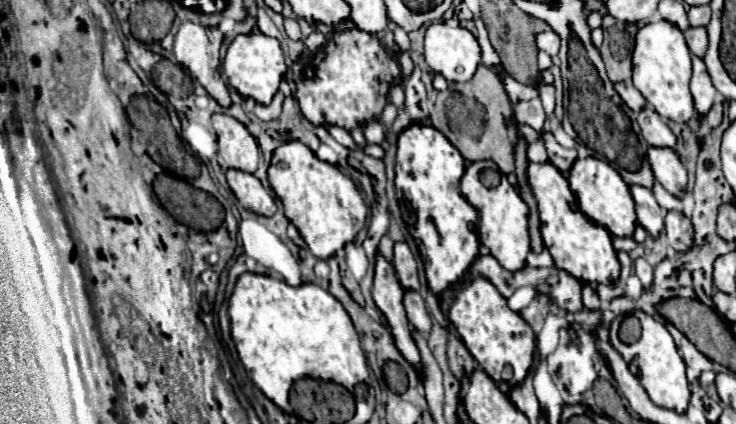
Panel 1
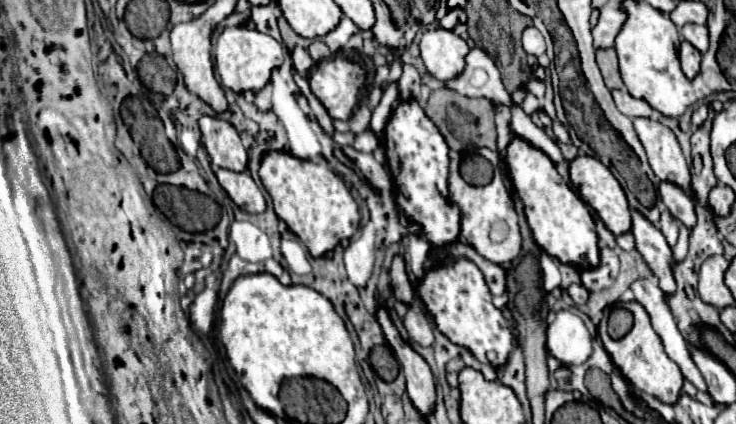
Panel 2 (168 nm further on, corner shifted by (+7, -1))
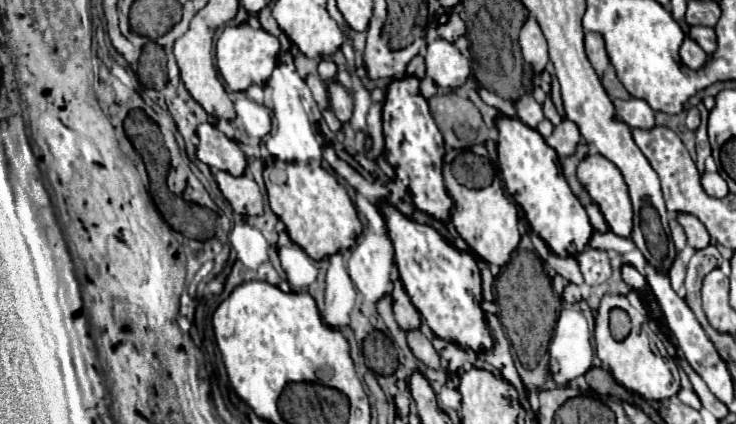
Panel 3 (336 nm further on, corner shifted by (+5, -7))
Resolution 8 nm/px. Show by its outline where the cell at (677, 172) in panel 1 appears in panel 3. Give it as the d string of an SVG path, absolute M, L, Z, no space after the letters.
M677 213L677 223L685 229L687 233L687 243L693 247L693 249L703 249L709 245L709 233L705 231L703 223L693 217L693 215L685 215L685 213Z

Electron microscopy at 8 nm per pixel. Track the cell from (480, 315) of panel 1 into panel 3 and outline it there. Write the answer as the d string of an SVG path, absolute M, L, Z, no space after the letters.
M387 203L381 205L381 213L393 241L395 263L405 291L431 331L437 337L461 347L469 347L475 353L481 351L481 347L491 349L495 339L485 323L485 313L481 309L481 273L473 255L455 249L433 227L403 217L395 207Z

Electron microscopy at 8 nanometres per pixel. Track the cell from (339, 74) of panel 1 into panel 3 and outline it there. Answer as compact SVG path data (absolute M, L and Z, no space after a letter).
M329 81L327 91L329 91L329 109L341 123L347 123L353 113L353 99L349 91L339 81Z

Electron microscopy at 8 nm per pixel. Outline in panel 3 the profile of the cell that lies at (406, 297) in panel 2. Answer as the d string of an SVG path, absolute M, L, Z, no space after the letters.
M401 279L395 281L391 297L393 297L393 313L395 313L395 319L397 319L399 327L405 329L405 331L419 327L419 321L421 321L419 311L415 309L415 305L409 299L409 295L405 293L405 287L403 287Z

